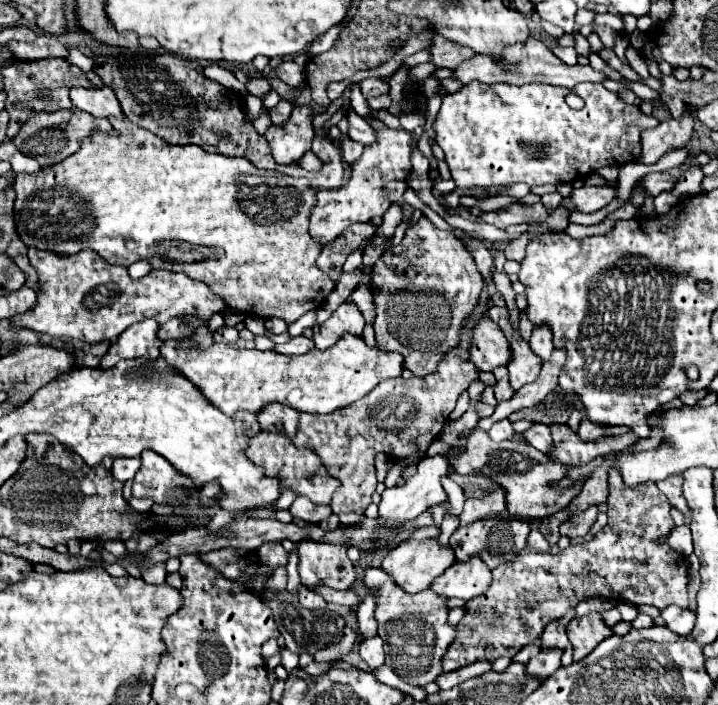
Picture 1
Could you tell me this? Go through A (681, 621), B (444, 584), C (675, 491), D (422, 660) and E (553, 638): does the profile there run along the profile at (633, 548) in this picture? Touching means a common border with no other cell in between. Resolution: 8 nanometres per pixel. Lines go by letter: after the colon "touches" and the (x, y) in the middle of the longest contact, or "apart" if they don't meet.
A: touches (675, 605)
B: touches (487, 588)
C: touches (663, 495)
D: touches (447, 650)
E: touches (555, 619)

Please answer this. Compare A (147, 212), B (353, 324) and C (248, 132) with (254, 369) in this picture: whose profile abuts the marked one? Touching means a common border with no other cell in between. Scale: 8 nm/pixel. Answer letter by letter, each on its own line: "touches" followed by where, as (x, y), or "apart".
A: apart
B: touches (338, 339)
C: apart

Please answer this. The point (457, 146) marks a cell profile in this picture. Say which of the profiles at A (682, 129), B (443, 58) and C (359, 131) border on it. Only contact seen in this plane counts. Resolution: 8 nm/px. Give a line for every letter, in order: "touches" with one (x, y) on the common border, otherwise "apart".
A: touches (641, 138)
B: apart
C: apart

